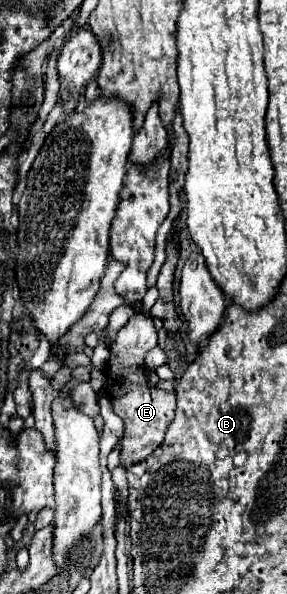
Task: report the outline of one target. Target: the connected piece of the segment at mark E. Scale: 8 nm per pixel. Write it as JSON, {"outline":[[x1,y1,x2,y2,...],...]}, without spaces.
{"outline":[[134,314,126,326,116,334,114,342,110,344,110,360,106,370,106,388,110,394,110,402,114,406,114,412,126,422,126,434,122,438,122,450,120,450,120,466,128,468,146,456,154,452,164,440,164,432,174,418,176,408,176,396,158,388,146,386,144,376,144,356,158,344,158,332,154,328,152,316,148,314]]}

